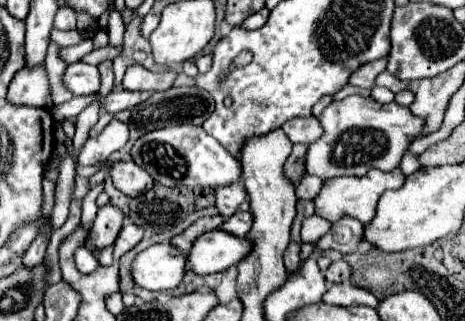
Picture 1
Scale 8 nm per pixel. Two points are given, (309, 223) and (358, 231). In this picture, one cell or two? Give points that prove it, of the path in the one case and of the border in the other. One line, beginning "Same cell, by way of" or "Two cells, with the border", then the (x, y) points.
Two cells, with the border (316, 246), (318, 240), (320, 240), (320, 238), (323, 238), (326, 234), (328, 234), (330, 228), (332, 227), (332, 223)

